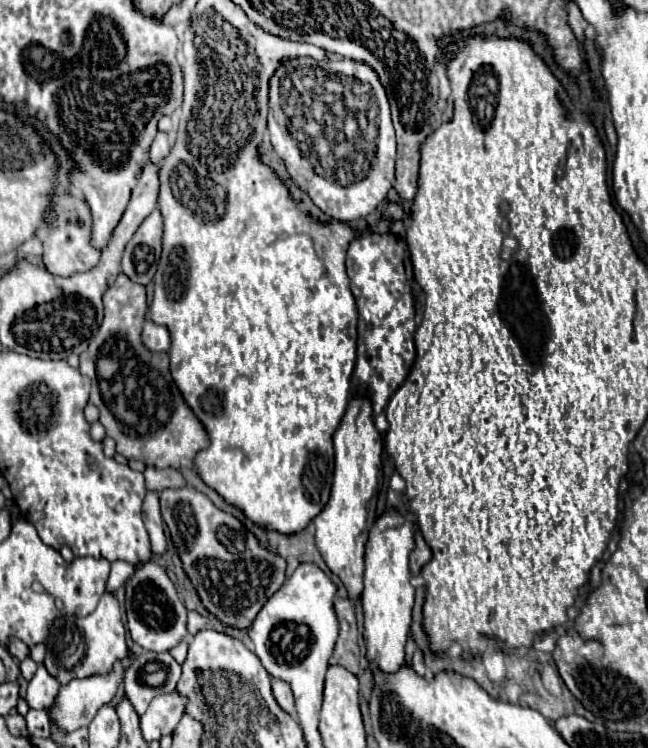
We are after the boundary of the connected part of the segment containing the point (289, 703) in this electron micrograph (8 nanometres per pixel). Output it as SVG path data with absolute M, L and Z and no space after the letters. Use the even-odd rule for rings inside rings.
M271 680L273 682L273 696L277 700L277 704L287 712L287 714L295 714L295 706L293 706L293 694L289 690L289 686L285 686L285 682L281 680Z

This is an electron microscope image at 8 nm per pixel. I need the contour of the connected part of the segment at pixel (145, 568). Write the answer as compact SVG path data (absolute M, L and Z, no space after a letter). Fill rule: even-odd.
M149 560L141 564L125 584L125 590L125 612L135 644L151 652L169 652L187 638L187 608L179 600L173 582L157 562Z

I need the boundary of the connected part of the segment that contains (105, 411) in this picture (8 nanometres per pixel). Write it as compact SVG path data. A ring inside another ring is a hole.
M119 274L117 280L105 290L103 296L105 318L97 332L97 336L89 342L89 348L79 356L79 372L91 380L91 396L93 402L101 410L99 422L105 426L107 436L117 442L117 452L125 458L141 460L153 468L181 468L181 460L191 460L195 454L209 446L209 434L195 412L187 406L181 390L171 378L169 372L169 354L167 352L151 352L141 342L141 328L147 314L147 296L145 286L131 282L125 274Z

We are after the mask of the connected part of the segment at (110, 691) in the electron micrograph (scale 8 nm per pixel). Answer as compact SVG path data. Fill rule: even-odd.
M127 650L127 656L121 658L121 660L117 660L117 662L113 664L113 668L111 668L109 674L95 674L95 676L89 676L89 678L83 678L83 680L73 680L73 682L69 682L67 686L63 686L63 688L59 690L59 694L57 694L55 702L53 702L53 706L51 706L51 718L53 718L65 732L73 732L73 730L77 730L77 728L81 728L81 726L87 726L87 724L95 718L97 710L99 710L101 706L109 704L109 702L115 698L117 688L119 688L119 684L123 682L123 674L125 674L125 670L131 666L133 660L135 660L135 654L133 654L131 650Z

